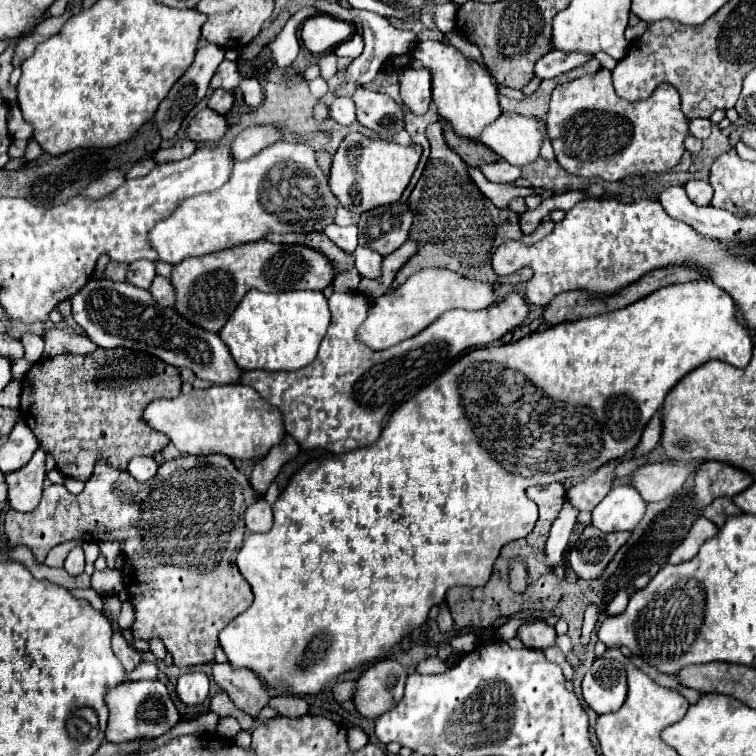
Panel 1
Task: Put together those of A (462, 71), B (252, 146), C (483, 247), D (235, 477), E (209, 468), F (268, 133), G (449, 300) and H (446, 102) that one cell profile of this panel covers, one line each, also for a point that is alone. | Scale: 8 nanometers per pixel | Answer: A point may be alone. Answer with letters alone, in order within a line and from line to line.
A H
B F
C
D E
G

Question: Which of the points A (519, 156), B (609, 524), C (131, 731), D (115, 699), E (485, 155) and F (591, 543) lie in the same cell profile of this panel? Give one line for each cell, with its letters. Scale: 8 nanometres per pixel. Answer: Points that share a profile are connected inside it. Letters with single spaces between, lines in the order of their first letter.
A
B
C D
E
F

